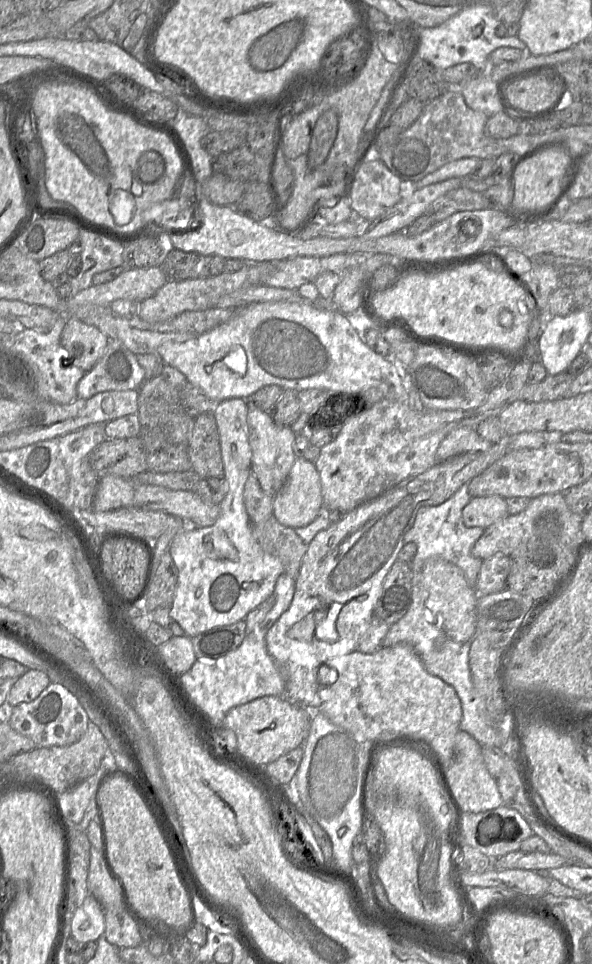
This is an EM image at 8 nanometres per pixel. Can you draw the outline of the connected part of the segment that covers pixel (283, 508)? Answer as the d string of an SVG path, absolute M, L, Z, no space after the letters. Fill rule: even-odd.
M303 457L296 458L286 483L273 497L272 515L280 524L295 529L309 525L323 510L319 472L314 463Z

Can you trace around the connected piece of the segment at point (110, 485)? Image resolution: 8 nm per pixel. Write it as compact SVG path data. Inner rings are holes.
M114 475L99 478L92 509L98 512L116 510L133 504L134 484Z

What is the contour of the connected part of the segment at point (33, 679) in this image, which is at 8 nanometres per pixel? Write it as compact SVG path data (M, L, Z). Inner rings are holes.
M26 670L11 687L6 699L7 705L14 707L20 703L33 701L50 683L44 672Z

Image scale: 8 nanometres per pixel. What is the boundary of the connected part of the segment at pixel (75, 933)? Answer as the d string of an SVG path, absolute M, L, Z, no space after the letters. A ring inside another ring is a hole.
M91 894L70 919L70 936L78 943L96 942L105 931L104 909Z

